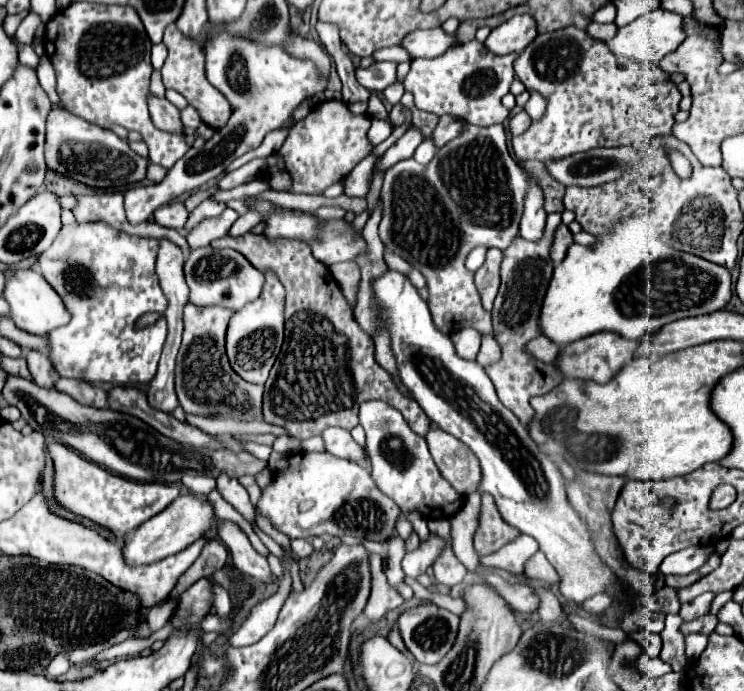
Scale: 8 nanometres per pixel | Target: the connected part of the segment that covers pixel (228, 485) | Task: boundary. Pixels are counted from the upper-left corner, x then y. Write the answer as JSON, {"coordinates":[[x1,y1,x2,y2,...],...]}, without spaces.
{"coordinates":[[220,474,216,478,216,488,224,496,224,500,230,502,248,522,254,520,254,508,250,504,248,492,246,492,246,488,236,478,230,478,228,474]]}

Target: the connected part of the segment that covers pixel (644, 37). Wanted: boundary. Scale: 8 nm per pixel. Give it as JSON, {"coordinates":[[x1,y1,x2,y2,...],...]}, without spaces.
{"coordinates":[[656,8,640,18,636,18,632,24,618,28,618,32,614,36,614,44,620,52,620,56,632,58,636,62,660,62,660,58,664,58,666,54,676,50,684,38,686,38,684,16,664,10,664,8]]}

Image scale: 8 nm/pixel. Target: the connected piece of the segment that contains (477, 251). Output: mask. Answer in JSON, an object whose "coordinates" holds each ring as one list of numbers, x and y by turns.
{"coordinates":[[474,248,468,258,466,258,466,268,476,272,482,264,484,264,484,258,486,258,486,248]]}

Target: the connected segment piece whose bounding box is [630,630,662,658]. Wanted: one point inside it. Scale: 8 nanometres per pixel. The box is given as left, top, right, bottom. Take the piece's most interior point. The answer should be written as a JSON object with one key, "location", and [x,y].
{"location":[648,641]}

